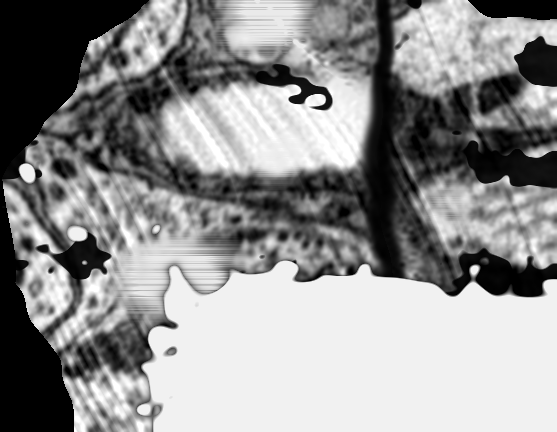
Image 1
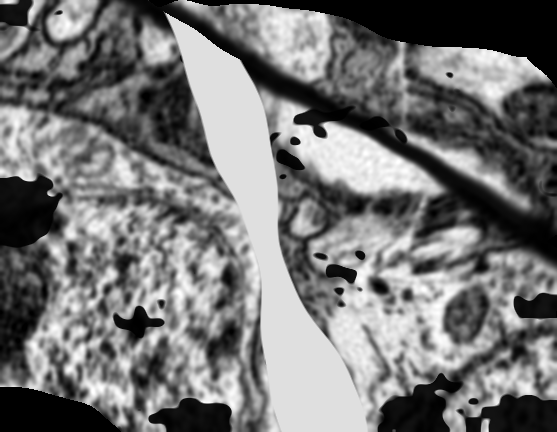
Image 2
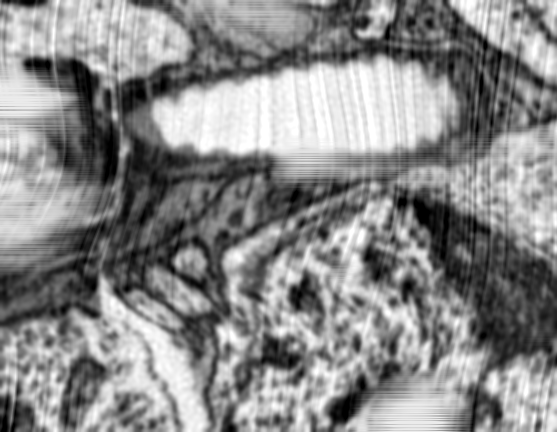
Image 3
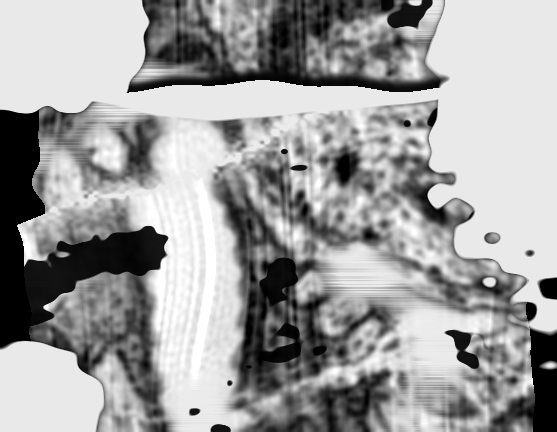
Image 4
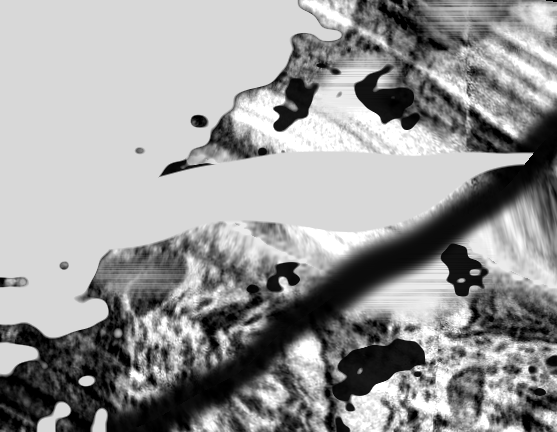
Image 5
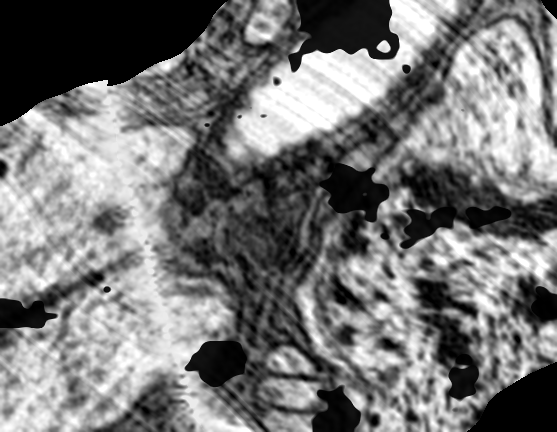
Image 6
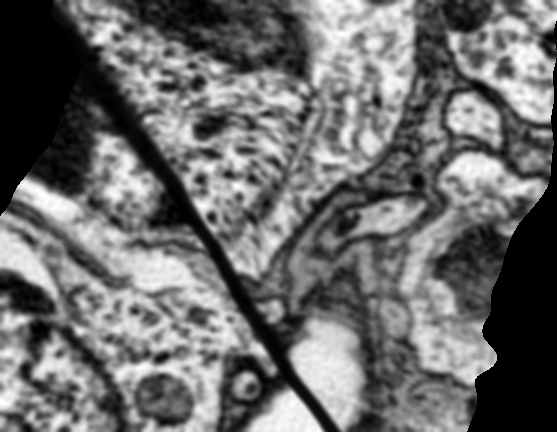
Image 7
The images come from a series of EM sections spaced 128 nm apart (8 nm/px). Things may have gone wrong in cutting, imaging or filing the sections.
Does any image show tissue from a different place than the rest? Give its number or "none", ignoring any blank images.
none

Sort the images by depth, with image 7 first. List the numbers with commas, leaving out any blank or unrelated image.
7, 2, 5, 4, 3, 1, 6

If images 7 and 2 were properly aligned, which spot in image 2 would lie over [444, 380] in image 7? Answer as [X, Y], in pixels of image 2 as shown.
[351, 57]

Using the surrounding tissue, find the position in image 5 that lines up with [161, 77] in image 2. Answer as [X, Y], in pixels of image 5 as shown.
[248, 96]

